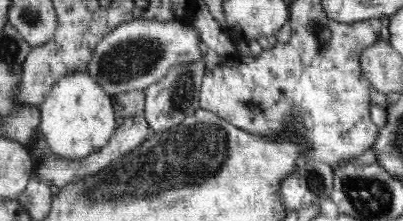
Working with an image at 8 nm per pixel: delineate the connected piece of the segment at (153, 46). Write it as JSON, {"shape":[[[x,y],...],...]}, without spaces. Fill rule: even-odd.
{"shape":[[[132,20],[107,33],[94,49],[87,73],[112,97],[121,91],[145,90],[177,64],[198,62],[205,55],[199,31],[190,23]]]}

